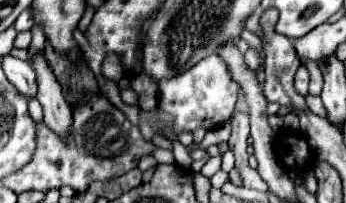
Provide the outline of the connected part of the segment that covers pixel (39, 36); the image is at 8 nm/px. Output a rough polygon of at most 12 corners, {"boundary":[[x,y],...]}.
{"boundary":[[41,24],[31,28],[33,42],[29,46],[31,52],[39,52],[45,46],[45,32]]}

